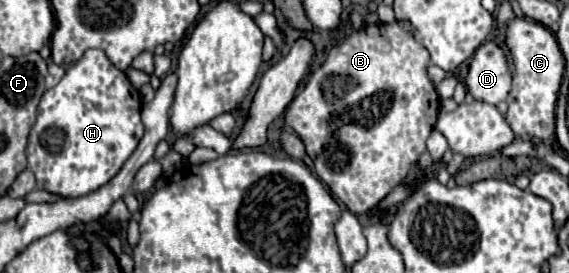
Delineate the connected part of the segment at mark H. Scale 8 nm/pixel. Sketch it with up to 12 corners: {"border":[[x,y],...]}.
{"border":[[89,49],[39,101],[37,189],[83,197],[143,137],[141,95]]}

